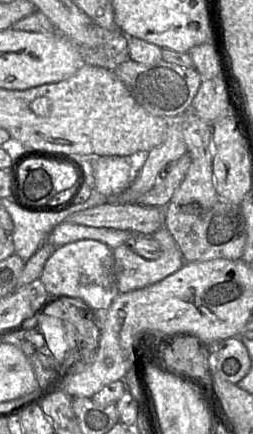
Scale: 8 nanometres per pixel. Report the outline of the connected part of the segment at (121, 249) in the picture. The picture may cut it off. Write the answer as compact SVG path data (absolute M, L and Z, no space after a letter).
M163 226L154 232L152 237L160 244L162 250L161 256L156 260L143 258L134 252L129 244L121 244L113 249L116 282L119 293L130 292L157 283L177 272L186 263L179 246L166 227Z

